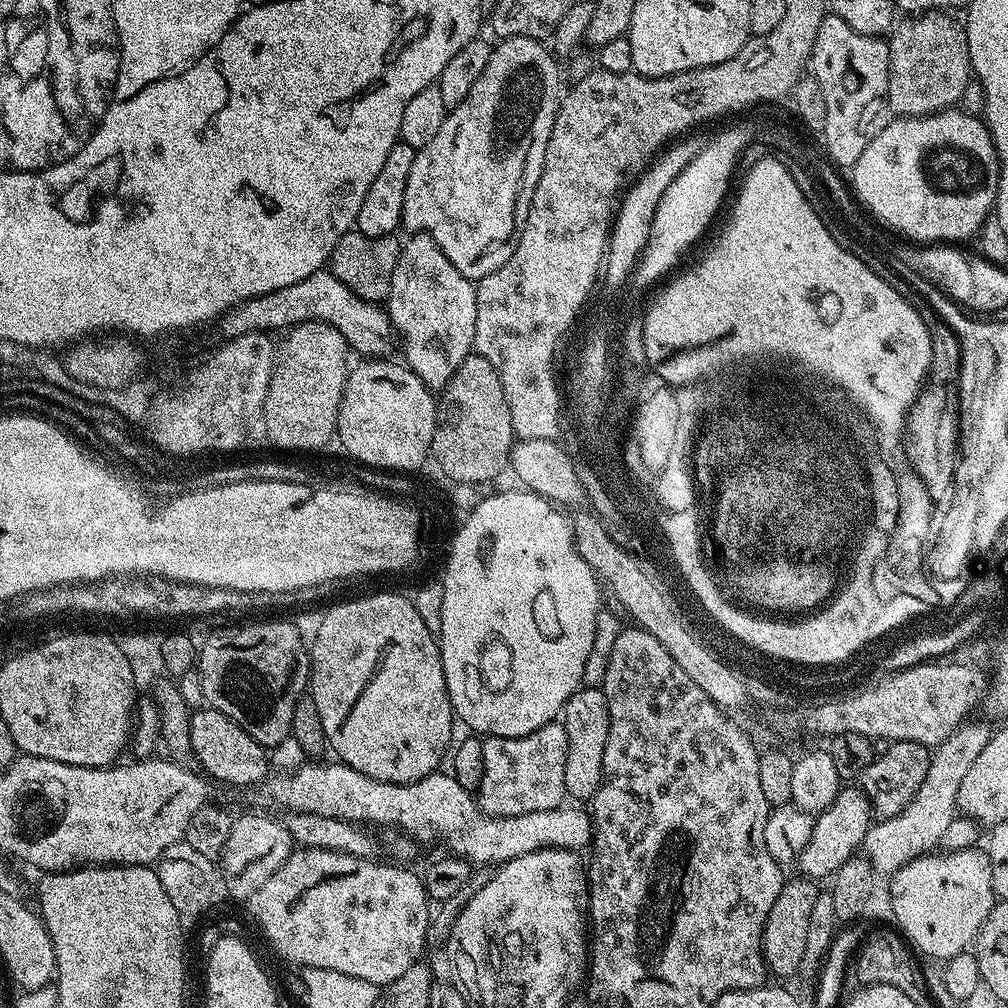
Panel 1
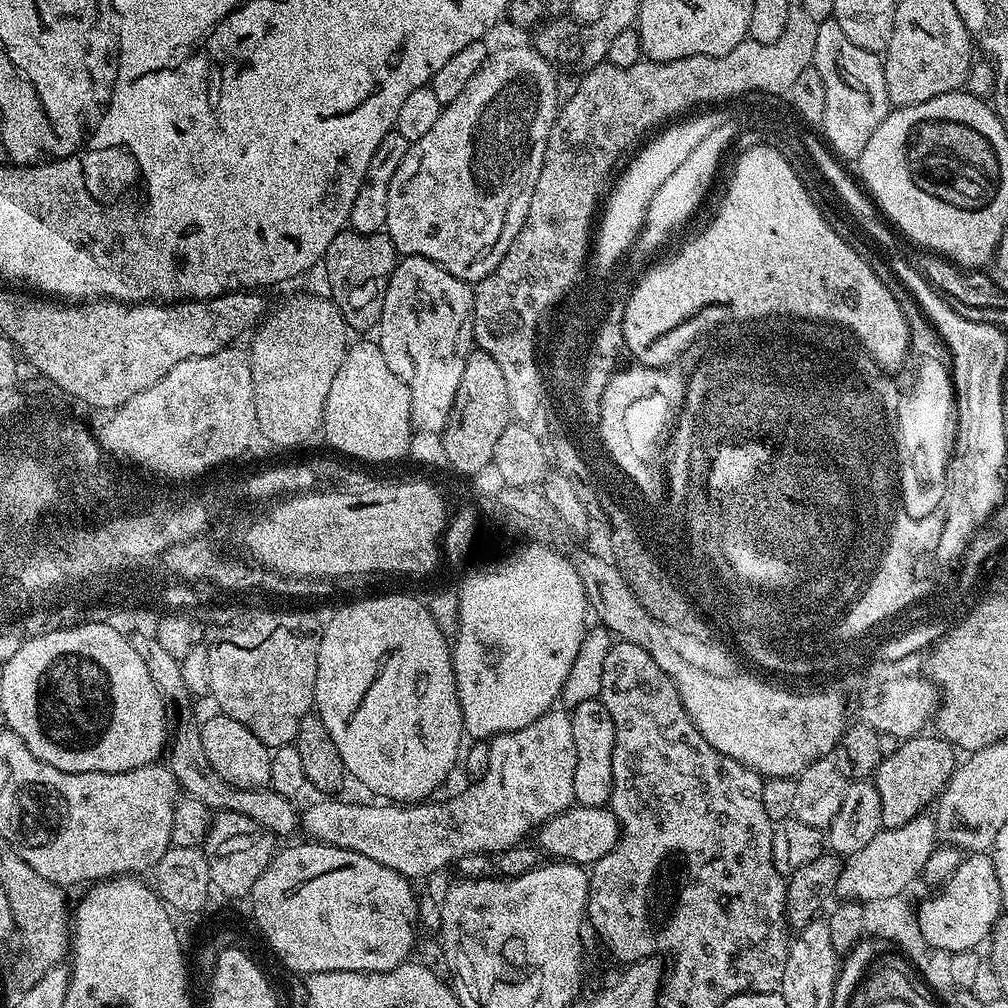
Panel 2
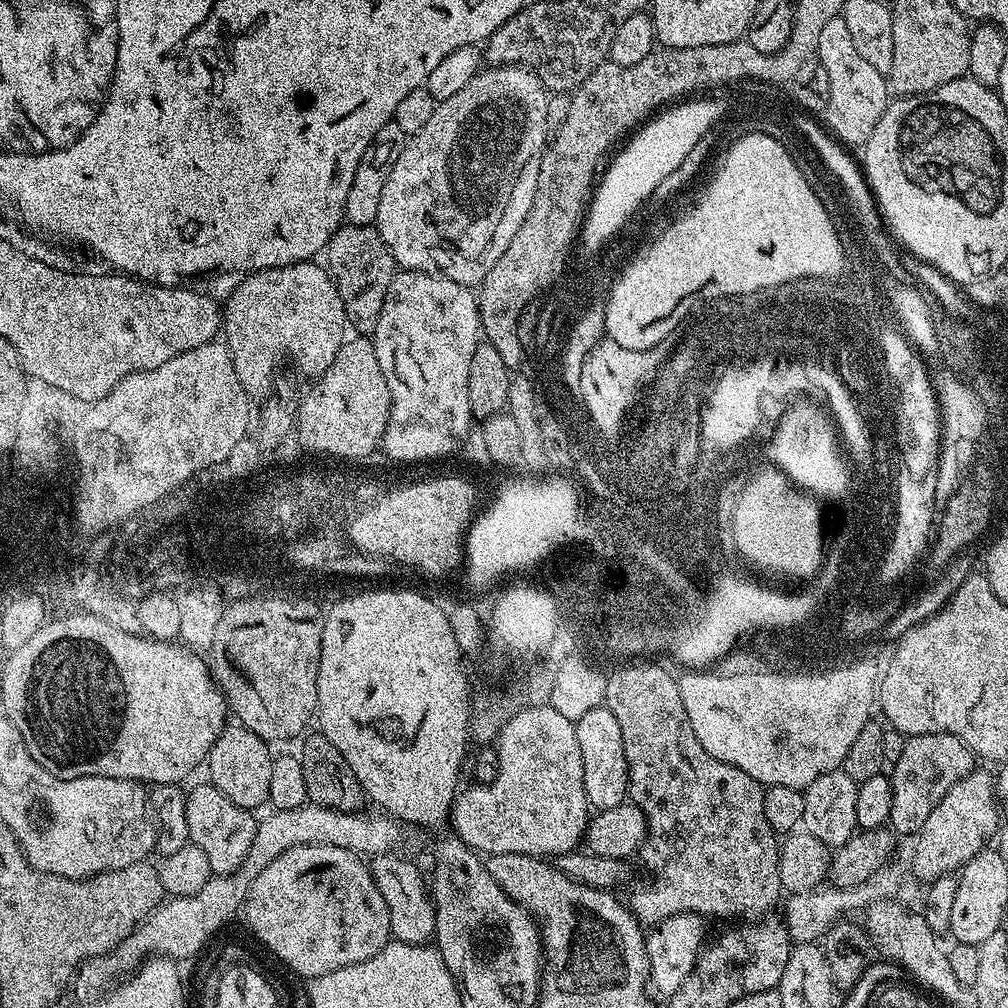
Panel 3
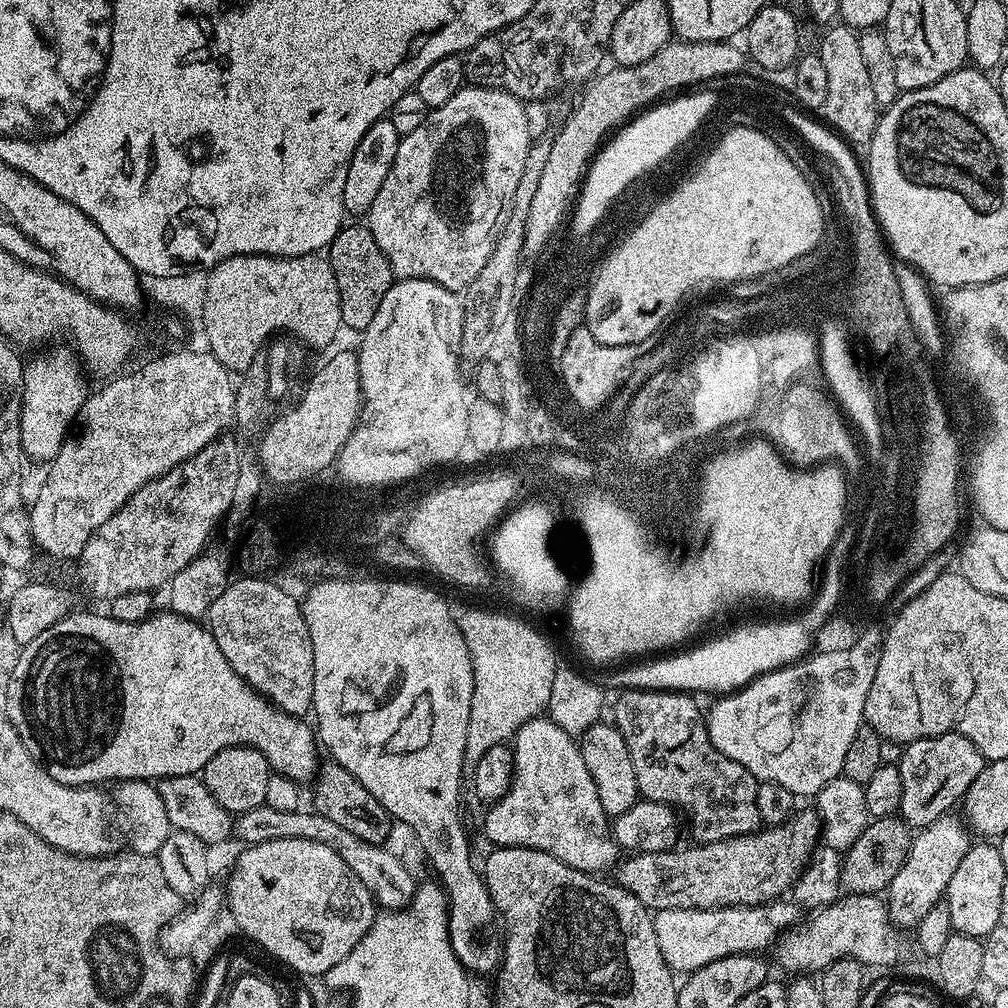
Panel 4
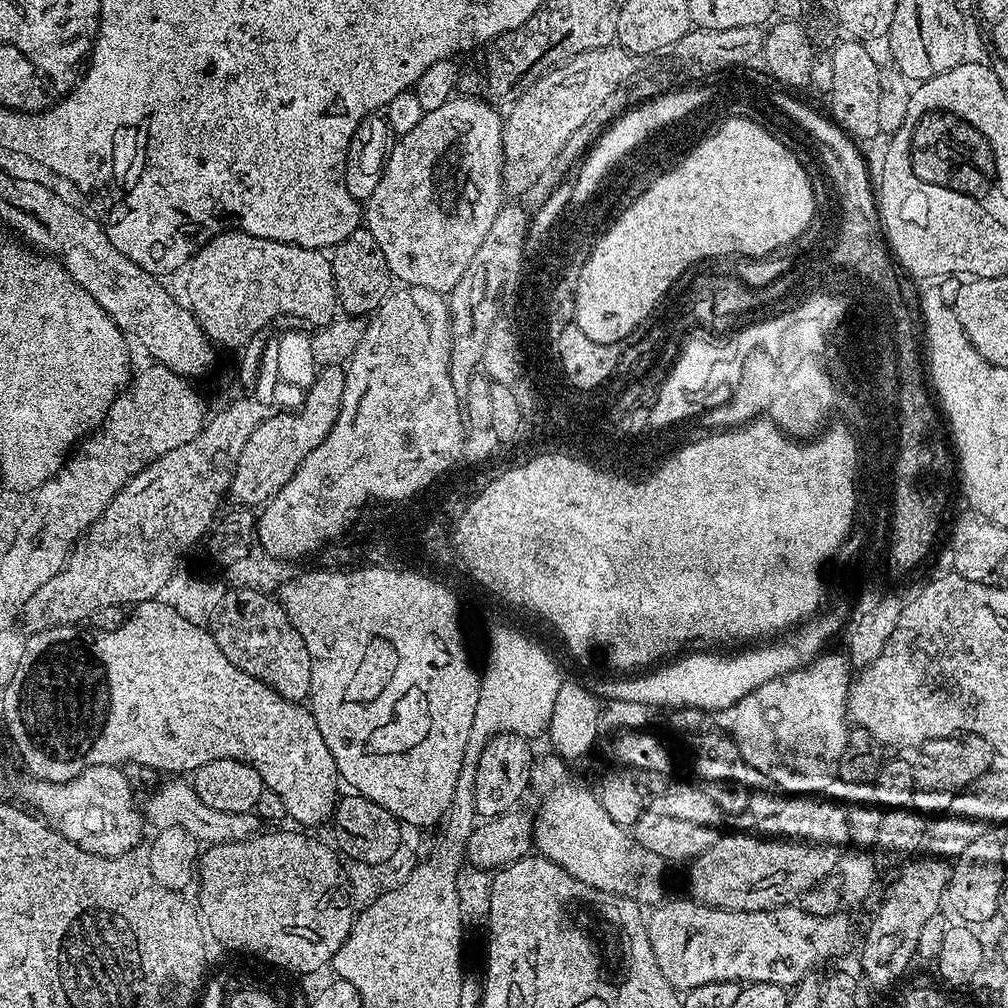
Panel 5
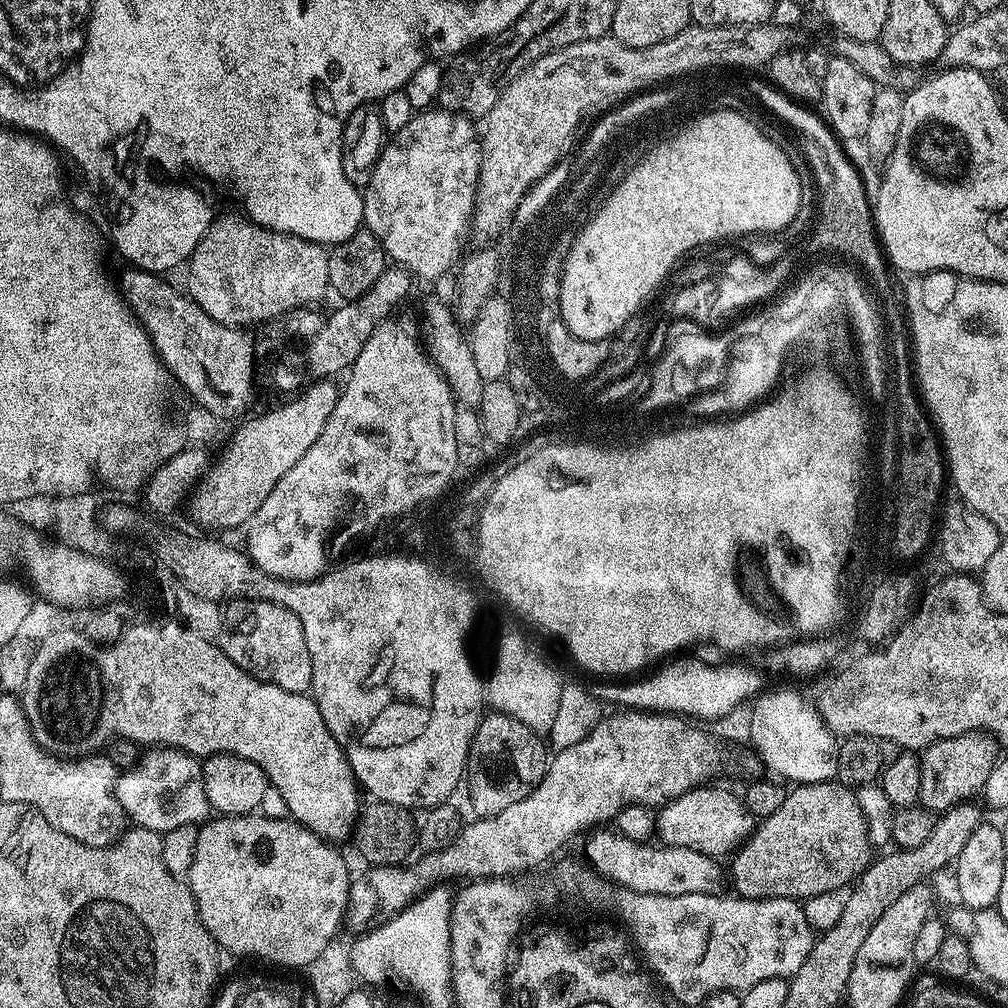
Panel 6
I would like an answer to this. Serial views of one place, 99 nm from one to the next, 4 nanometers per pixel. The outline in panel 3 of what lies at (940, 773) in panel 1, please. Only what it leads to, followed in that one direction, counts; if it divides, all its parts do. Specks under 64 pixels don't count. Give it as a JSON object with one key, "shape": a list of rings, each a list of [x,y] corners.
{"shape":[[[886,866],[876,873],[871,880],[853,888],[821,886],[815,892],[789,895],[782,904],[782,919],[785,928],[788,929],[788,939],[792,941],[793,945],[815,944],[823,941],[824,935],[830,930],[830,926],[834,926],[840,919],[852,914],[855,908],[862,910],[871,906],[876,900],[895,897],[896,887],[900,884],[900,872],[892,867]]]}

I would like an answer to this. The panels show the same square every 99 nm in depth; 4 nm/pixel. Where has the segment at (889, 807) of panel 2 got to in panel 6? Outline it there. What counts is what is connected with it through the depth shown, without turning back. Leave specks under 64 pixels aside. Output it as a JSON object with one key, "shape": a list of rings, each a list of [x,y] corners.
{"shape":[[[963,732],[961,736],[935,740],[920,756],[922,786],[919,803],[933,814],[943,814],[955,804],[971,801],[972,795],[983,789],[997,761],[996,738],[987,732]]]}

